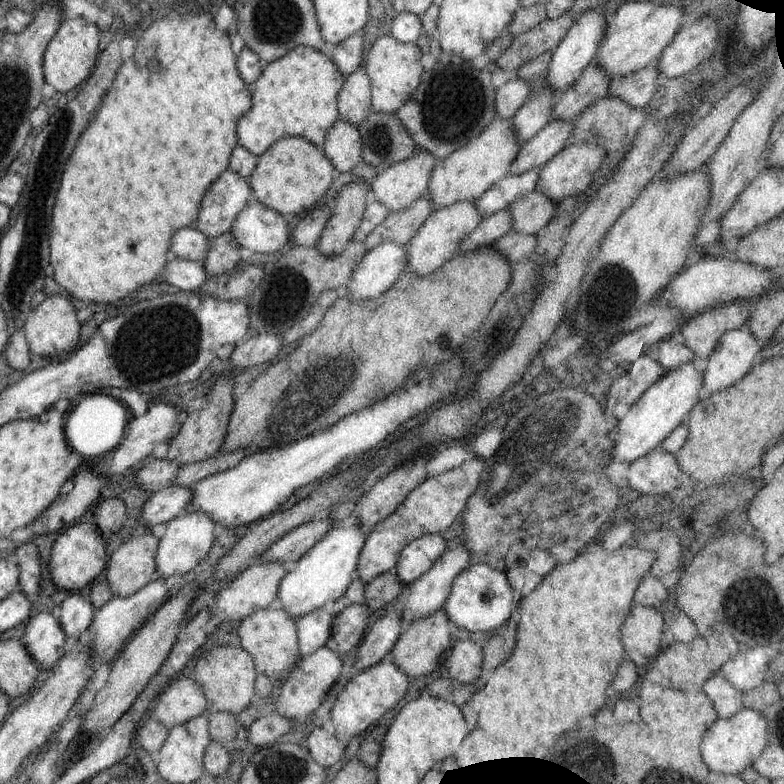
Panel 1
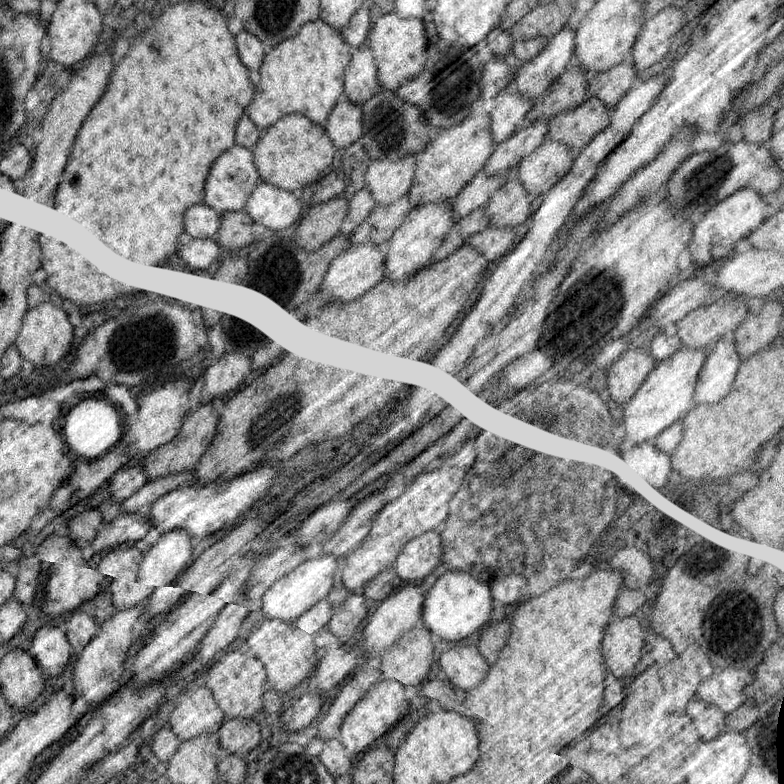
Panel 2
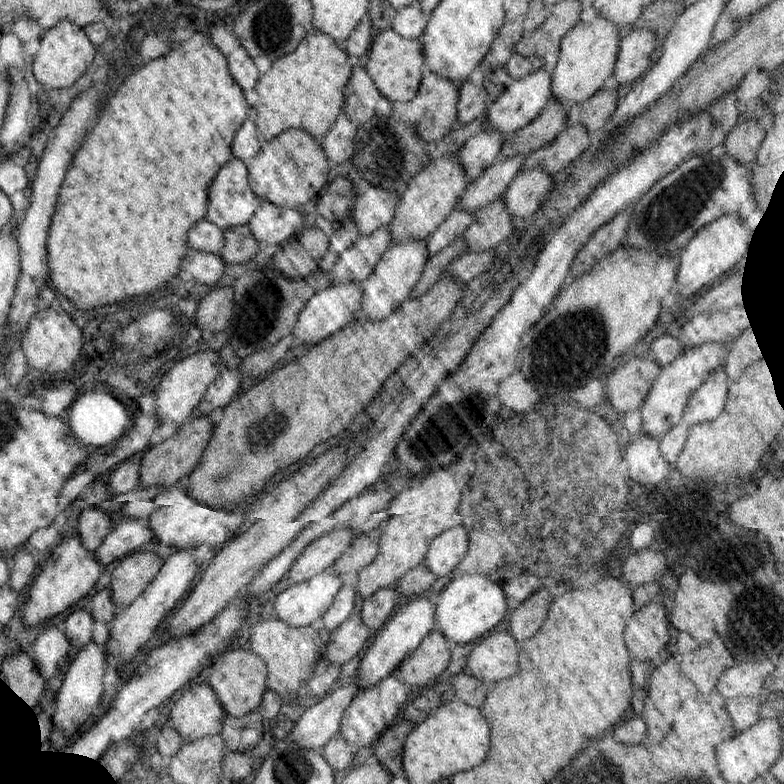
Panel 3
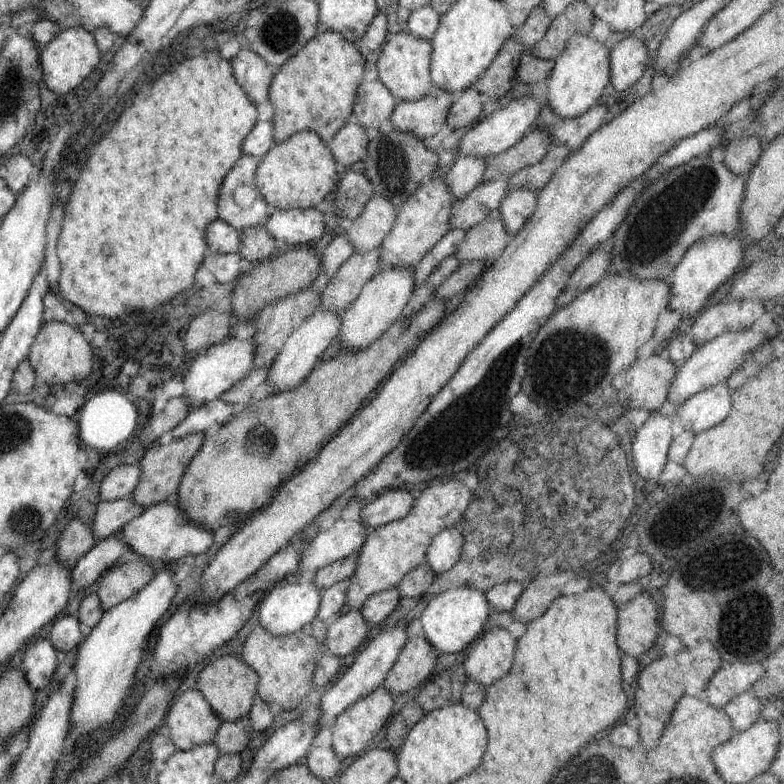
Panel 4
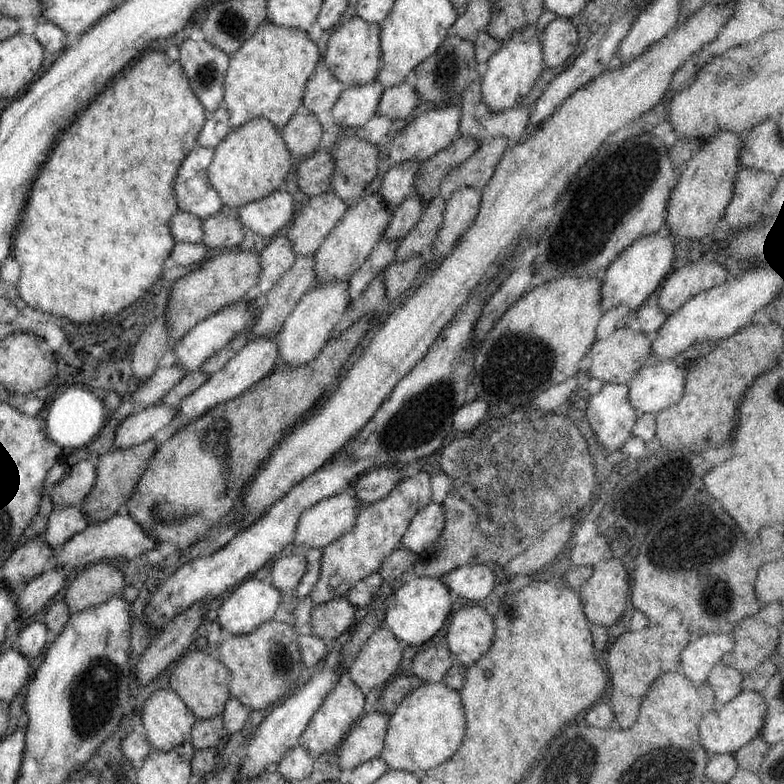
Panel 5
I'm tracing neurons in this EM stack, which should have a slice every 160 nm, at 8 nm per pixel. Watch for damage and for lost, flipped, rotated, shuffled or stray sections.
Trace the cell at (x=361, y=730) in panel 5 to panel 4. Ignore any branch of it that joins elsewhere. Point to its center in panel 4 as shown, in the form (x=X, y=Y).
(x=358, y=783)

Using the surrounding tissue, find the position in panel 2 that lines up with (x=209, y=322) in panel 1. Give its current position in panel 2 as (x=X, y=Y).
(x=199, y=321)

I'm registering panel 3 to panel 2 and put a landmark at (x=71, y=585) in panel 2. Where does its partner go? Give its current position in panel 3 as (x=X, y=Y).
(x=75, y=571)

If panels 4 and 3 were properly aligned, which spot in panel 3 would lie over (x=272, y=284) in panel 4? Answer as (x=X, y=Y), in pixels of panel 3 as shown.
(x=264, y=284)

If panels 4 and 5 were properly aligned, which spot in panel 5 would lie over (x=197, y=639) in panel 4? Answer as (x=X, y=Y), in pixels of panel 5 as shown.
(x=168, y=630)

